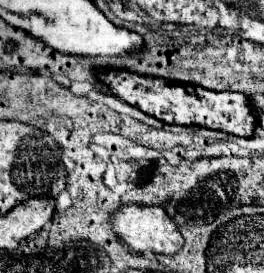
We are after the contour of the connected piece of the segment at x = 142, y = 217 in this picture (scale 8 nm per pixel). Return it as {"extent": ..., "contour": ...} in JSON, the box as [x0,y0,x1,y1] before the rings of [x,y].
{"extent":[112,205,184,255],"contour":[[[126,205],[120,209],[112,221],[114,233],[120,235],[136,253],[158,253],[158,255],[174,255],[182,249],[184,237],[180,235],[176,223],[166,215],[162,207],[144,207],[144,205]]]}

